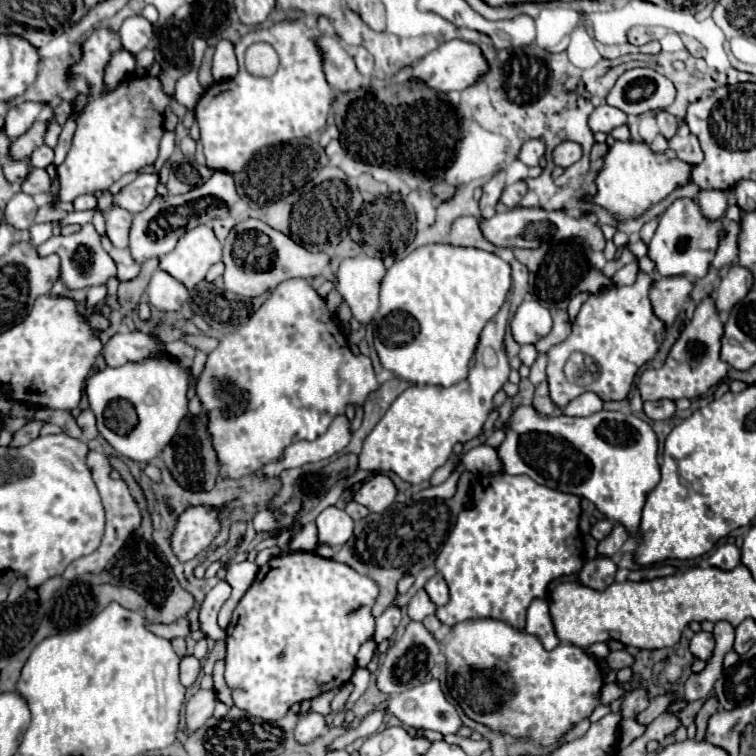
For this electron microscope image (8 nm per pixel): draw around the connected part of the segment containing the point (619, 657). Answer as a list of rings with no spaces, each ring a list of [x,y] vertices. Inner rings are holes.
[[[618,650],[618,652],[610,652],[610,654],[606,656],[606,662],[610,664],[612,670],[620,670],[620,668],[632,664],[632,656],[626,654],[626,652],[622,652],[622,650]]]

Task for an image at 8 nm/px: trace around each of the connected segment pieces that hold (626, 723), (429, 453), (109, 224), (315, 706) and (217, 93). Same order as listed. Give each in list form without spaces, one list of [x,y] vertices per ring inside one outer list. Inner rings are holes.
[[[628,718],[620,722],[620,748],[628,746],[634,738],[642,736],[646,732],[646,726],[640,724],[636,718]]]
[[[508,302],[502,306],[502,310],[486,324],[486,328],[480,334],[480,342],[476,348],[476,364],[470,368],[470,374],[464,382],[444,388],[444,386],[410,386],[404,390],[394,404],[388,408],[384,418],[376,424],[376,428],[366,436],[362,452],[358,456],[358,470],[372,470],[372,472],[396,472],[402,480],[410,484],[422,484],[430,480],[430,476],[446,464],[446,460],[452,454],[452,448],[456,444],[468,444],[470,440],[484,434],[484,424],[494,410],[494,396],[504,388],[510,374],[510,362],[508,354],[504,350],[504,334],[508,326]]]
[[[122,208],[106,210],[106,234],[116,248],[120,248],[120,250],[128,248],[130,226],[132,226],[132,214],[130,212],[126,212]]]
[[[330,690],[330,692],[324,692],[324,694],[316,696],[316,698],[312,700],[310,712],[318,712],[318,714],[322,714],[322,716],[328,716],[328,714],[330,714],[330,702],[332,702],[334,694],[336,694],[336,690]]]
[[[282,20],[240,38],[236,44],[236,56],[242,64],[240,72],[232,80],[214,82],[206,88],[194,110],[208,168],[230,174],[240,172],[260,148],[306,138],[326,128],[332,106],[328,102],[328,90],[332,88],[324,78],[324,70],[320,70],[320,50],[312,42],[316,34],[322,32],[302,20]],[[252,42],[268,42],[278,52],[280,66],[272,78],[252,78],[244,68],[244,52]]]

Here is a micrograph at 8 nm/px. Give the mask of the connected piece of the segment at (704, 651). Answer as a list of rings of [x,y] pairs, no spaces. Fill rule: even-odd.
[[[698,632],[694,634],[694,638],[690,640],[690,652],[698,658],[698,660],[708,660],[712,656],[714,650],[714,638],[710,632]]]

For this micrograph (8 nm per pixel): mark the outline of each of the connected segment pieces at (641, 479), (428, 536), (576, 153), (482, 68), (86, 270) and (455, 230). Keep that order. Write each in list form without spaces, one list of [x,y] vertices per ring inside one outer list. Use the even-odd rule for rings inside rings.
[[[520,406],[510,416],[510,428],[506,432],[506,440],[498,448],[498,456],[504,464],[506,474],[526,474],[534,482],[544,484],[552,490],[588,498],[608,520],[612,520],[614,524],[624,522],[624,526],[628,526],[628,534],[632,534],[636,540],[640,538],[640,514],[646,494],[660,482],[656,432],[642,418],[622,412],[600,410],[584,418],[542,418],[532,406]]]
[[[464,474],[460,478],[460,488],[454,498],[450,500],[406,500],[396,502],[384,512],[368,514],[354,526],[352,538],[336,552],[334,560],[352,566],[356,572],[370,576],[380,586],[380,596],[372,606],[372,614],[380,616],[388,606],[392,606],[398,590],[398,582],[408,574],[418,574],[424,566],[434,564],[444,538],[450,534],[452,526],[456,524],[456,514],[468,504],[472,476]],[[468,484],[468,486],[466,486]]]
[[[560,142],[560,146],[552,152],[552,162],[560,168],[568,168],[570,164],[578,162],[582,156],[582,148],[576,142]]]
[[[450,40],[440,44],[434,52],[426,54],[422,60],[412,66],[412,78],[418,82],[424,82],[428,88],[436,92],[448,92],[448,90],[464,90],[470,84],[474,84],[484,72],[488,70],[486,60],[482,58],[482,52],[476,44],[466,40]]]
[[[84,224],[80,232],[72,234],[72,236],[52,236],[50,240],[46,240],[44,244],[36,246],[36,252],[40,256],[48,256],[48,254],[58,254],[62,260],[62,278],[68,280],[68,286],[76,288],[88,288],[88,286],[96,286],[96,284],[104,284],[110,276],[116,274],[116,266],[114,260],[102,250],[100,246],[100,236],[94,230],[94,224]]]
[[[470,216],[454,220],[450,234],[448,234],[448,244],[450,246],[472,246],[472,248],[488,250],[488,252],[498,252],[494,244],[484,240],[480,232],[480,218],[470,218]]]

